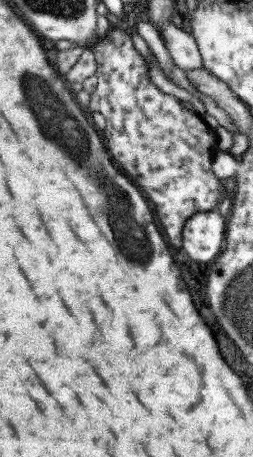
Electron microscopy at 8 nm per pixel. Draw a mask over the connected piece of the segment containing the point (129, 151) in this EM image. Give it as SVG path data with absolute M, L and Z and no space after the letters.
M120 27L111 29L102 39L95 40L90 51L96 61L98 84L89 97L86 109L104 115L106 129L102 131L102 139L112 161L144 191L146 199L156 207L156 217L162 219L158 225L162 227L164 235L168 235L166 241L180 249L180 229L184 227L184 219L200 211L212 211L220 201L223 185L211 170L212 159L217 151L215 134L196 112L182 107L180 100L161 93L151 83L144 59L133 49L129 35Z

